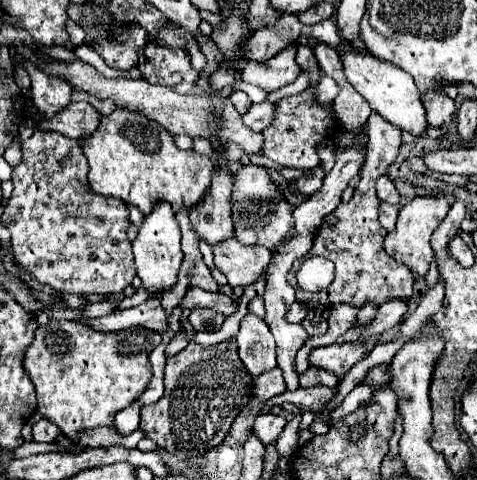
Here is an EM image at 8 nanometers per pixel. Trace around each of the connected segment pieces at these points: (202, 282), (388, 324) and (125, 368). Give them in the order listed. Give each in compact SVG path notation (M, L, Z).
M196 262L194 268L190 270L190 286L198 286L198 288L204 288L210 292L218 292L218 284L212 278L212 274L204 262Z
M398 298L384 302L384 304L378 308L378 314L376 314L374 322L360 330L360 340L362 340L362 342L368 342L368 340L380 336L382 332L394 328L396 324L402 322L402 318L404 318L406 312L408 312L408 304L406 304L406 302L400 302Z
M52 320L48 326L38 326L34 342L26 350L24 368L30 370L30 378L36 386L38 412L60 428L60 432L76 442L80 430L90 430L98 426L114 426L114 416L122 408L130 406L148 386L152 378L152 368L148 362L154 346L162 342L162 336L146 328L130 328L124 332L96 332L72 320Z

